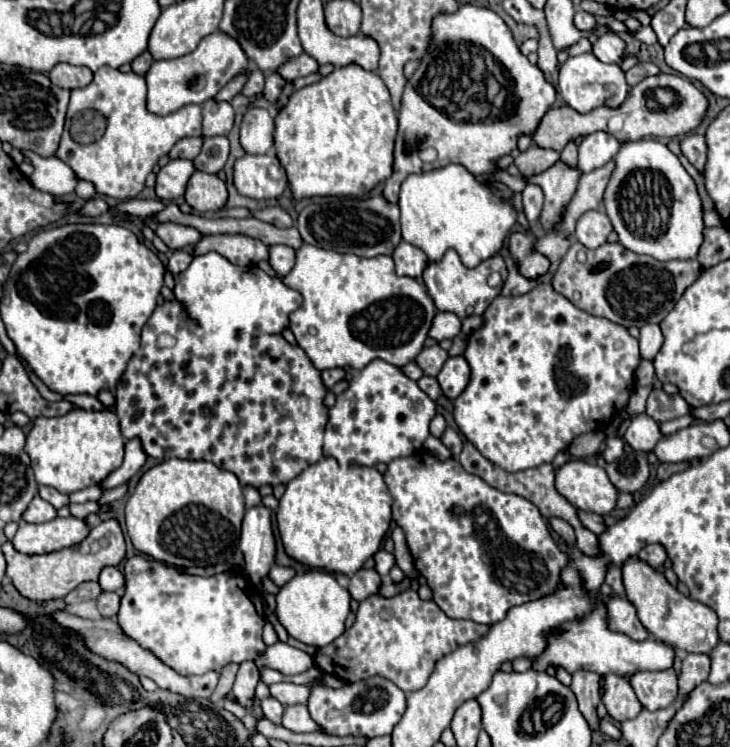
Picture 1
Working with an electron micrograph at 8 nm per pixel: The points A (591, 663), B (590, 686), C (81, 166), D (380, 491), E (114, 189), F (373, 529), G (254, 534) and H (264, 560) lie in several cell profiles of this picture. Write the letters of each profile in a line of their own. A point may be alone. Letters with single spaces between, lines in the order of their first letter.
A
B
C E
D F
G H

